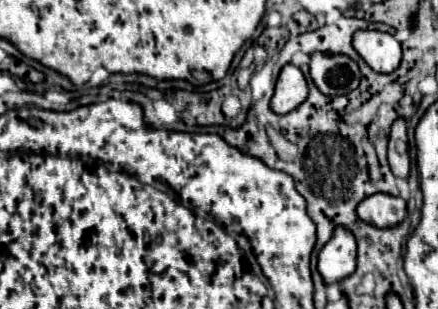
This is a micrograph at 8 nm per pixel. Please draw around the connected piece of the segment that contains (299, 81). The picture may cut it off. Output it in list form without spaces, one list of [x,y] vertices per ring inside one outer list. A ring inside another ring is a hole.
[[[285,65],[277,77],[271,109],[275,113],[289,113],[307,99],[307,81],[295,65]]]

